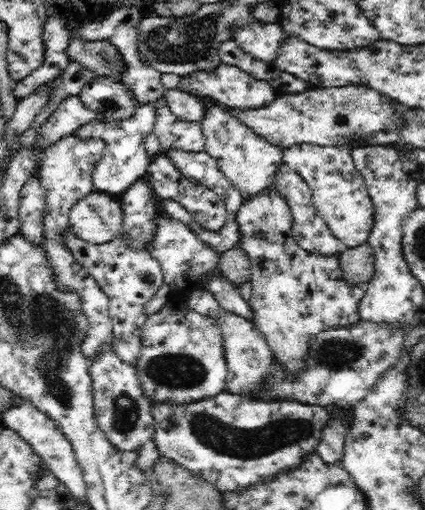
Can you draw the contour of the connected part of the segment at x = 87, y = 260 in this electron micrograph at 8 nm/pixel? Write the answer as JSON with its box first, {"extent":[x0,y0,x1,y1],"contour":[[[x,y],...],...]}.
{"extent":[65,227,165,365],"contour":[[[69,227],[69,231],[65,233],[65,240],[67,246],[73,250],[78,263],[88,268],[91,277],[97,280],[108,297],[114,337],[111,347],[124,362],[134,365],[139,359],[143,325],[148,318],[145,314],[145,303],[153,299],[155,293],[161,289],[161,285],[165,284],[159,262],[147,251],[127,247],[120,235],[106,244],[92,244],[79,239]]]}

